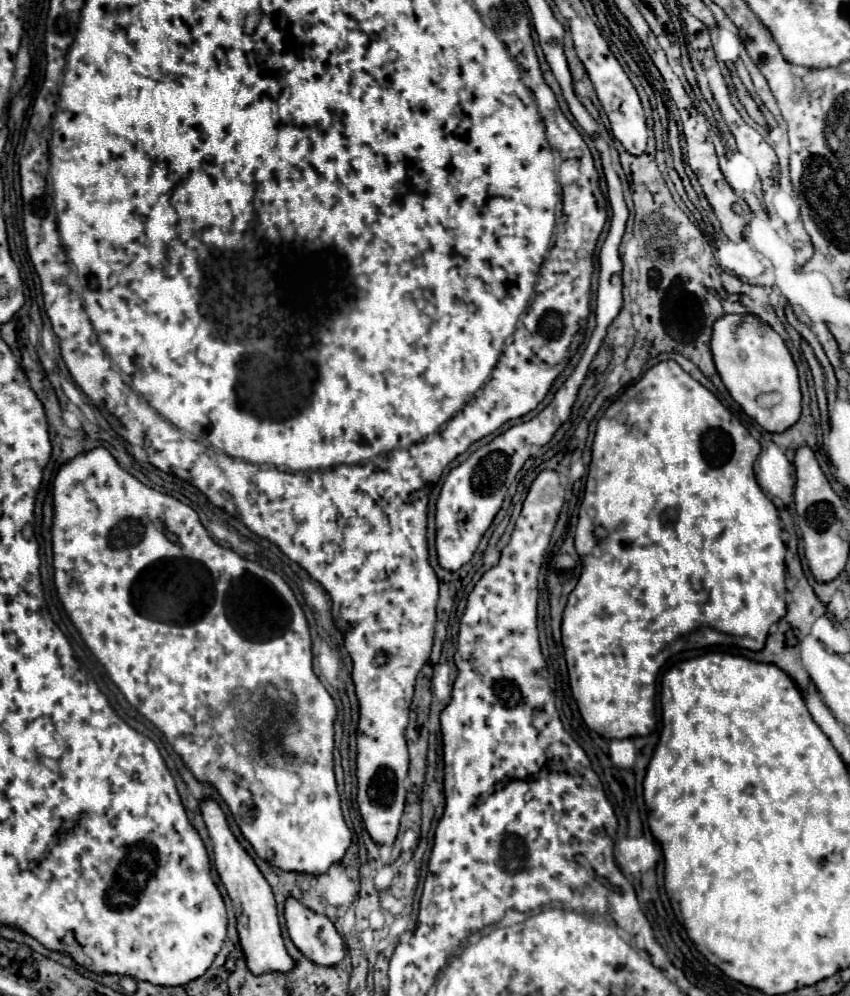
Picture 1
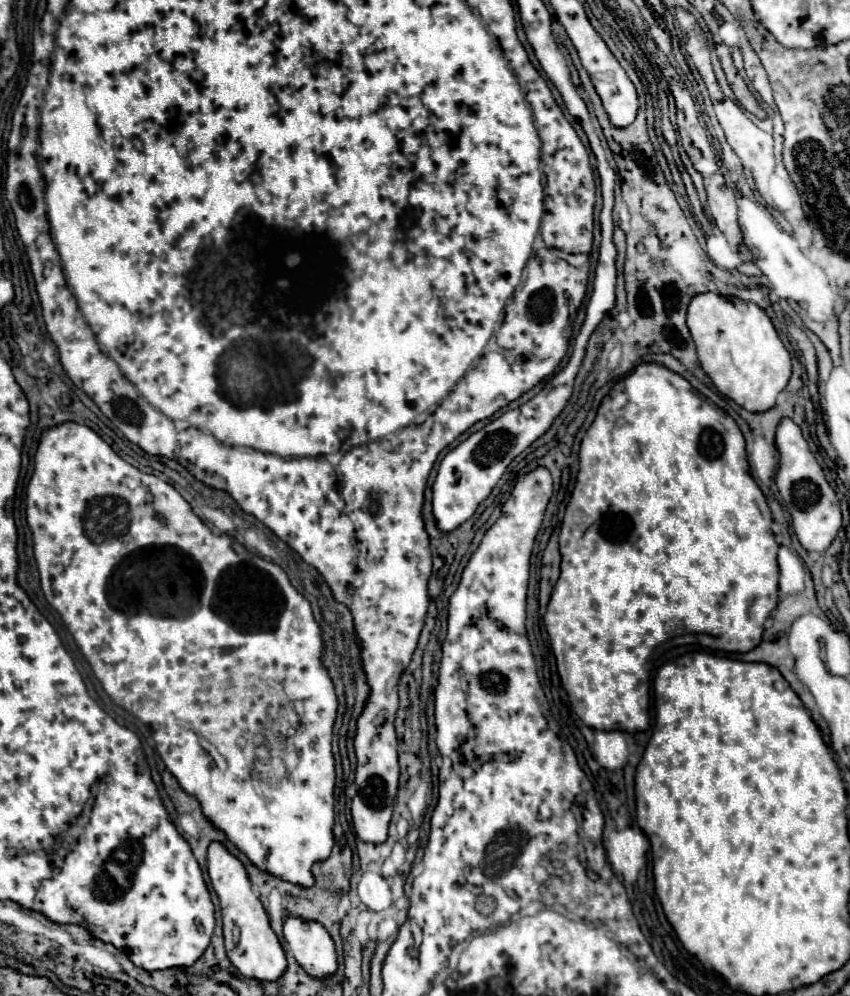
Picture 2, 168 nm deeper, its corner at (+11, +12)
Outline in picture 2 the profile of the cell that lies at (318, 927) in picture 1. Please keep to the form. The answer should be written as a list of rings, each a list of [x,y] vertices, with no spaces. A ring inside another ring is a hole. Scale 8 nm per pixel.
[[[289,917],[283,925],[283,935],[295,961],[309,977],[327,979],[335,975],[335,945],[323,925],[317,925],[317,921],[301,921],[297,917]]]

